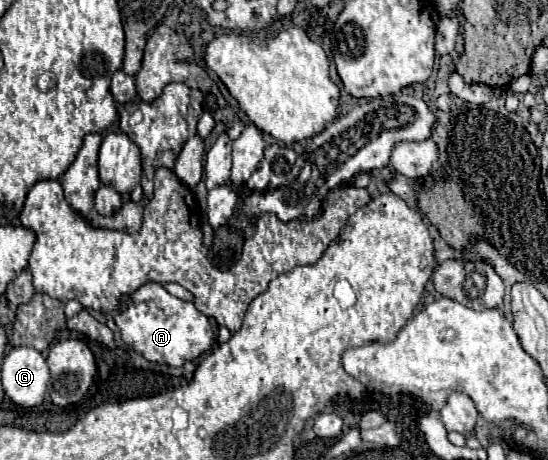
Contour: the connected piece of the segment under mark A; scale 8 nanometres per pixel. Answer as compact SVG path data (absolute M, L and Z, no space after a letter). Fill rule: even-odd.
M148 281L138 291L134 291L124 309L114 311L114 323L120 331L120 341L140 353L152 363L166 363L172 367L182 367L186 361L198 359L202 353L210 351L214 343L214 331L204 313L200 313L194 303L186 303L170 295L160 283Z

